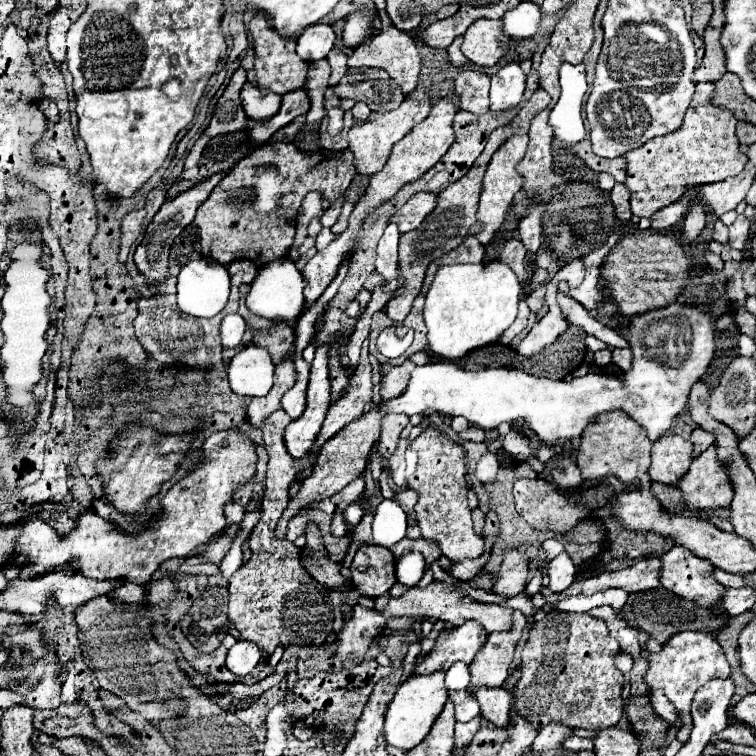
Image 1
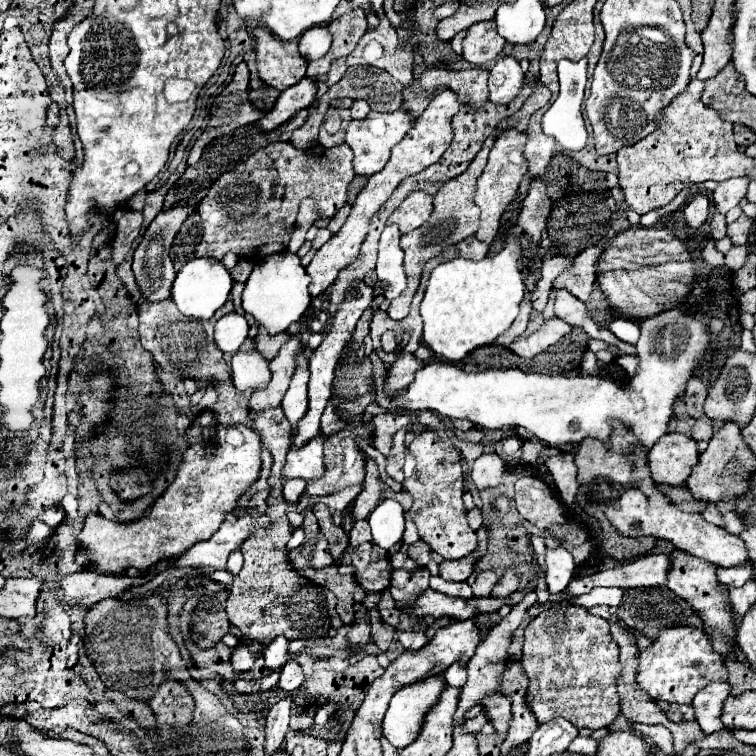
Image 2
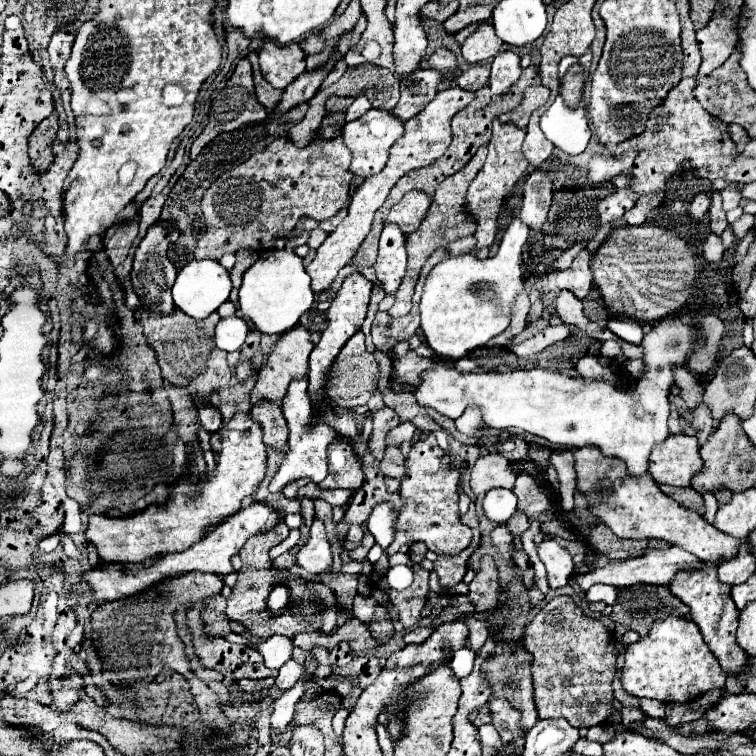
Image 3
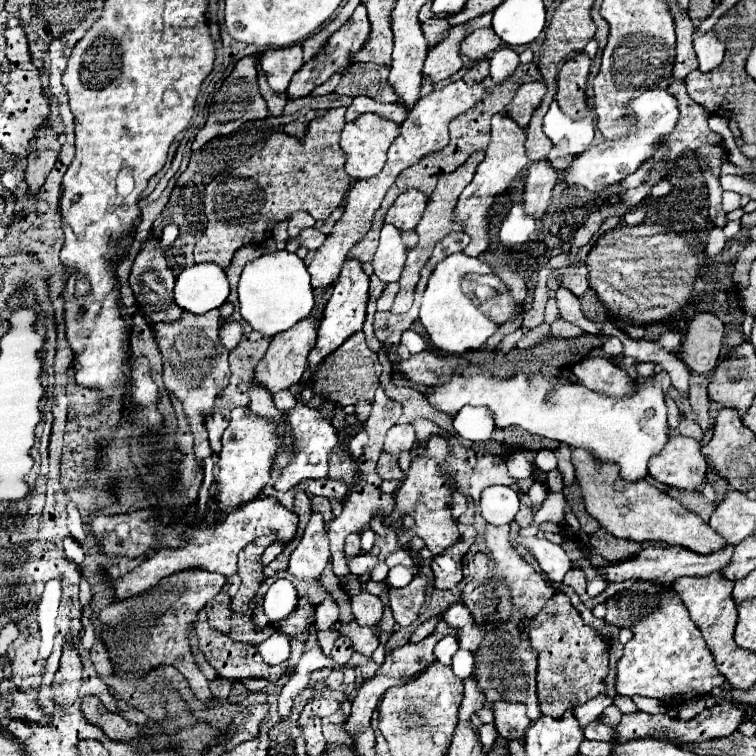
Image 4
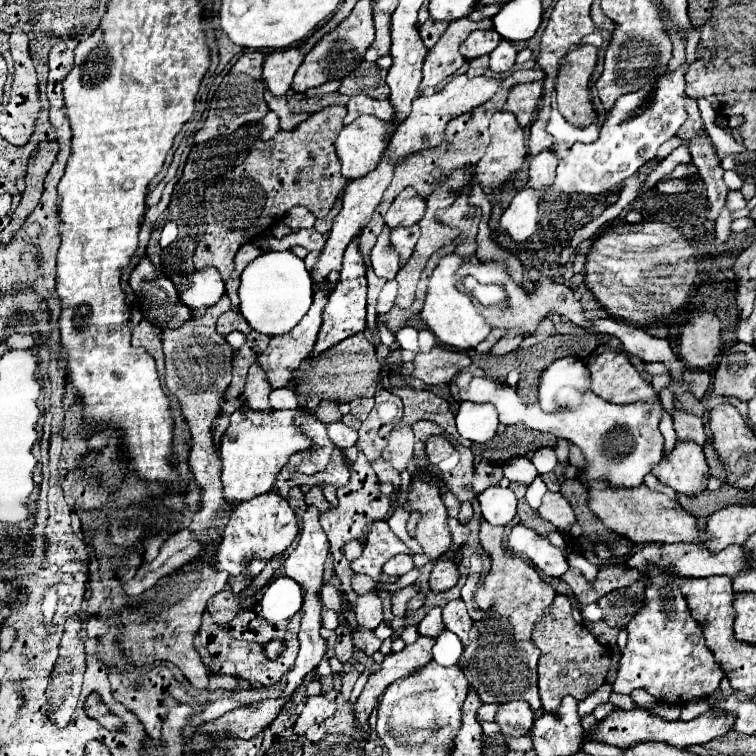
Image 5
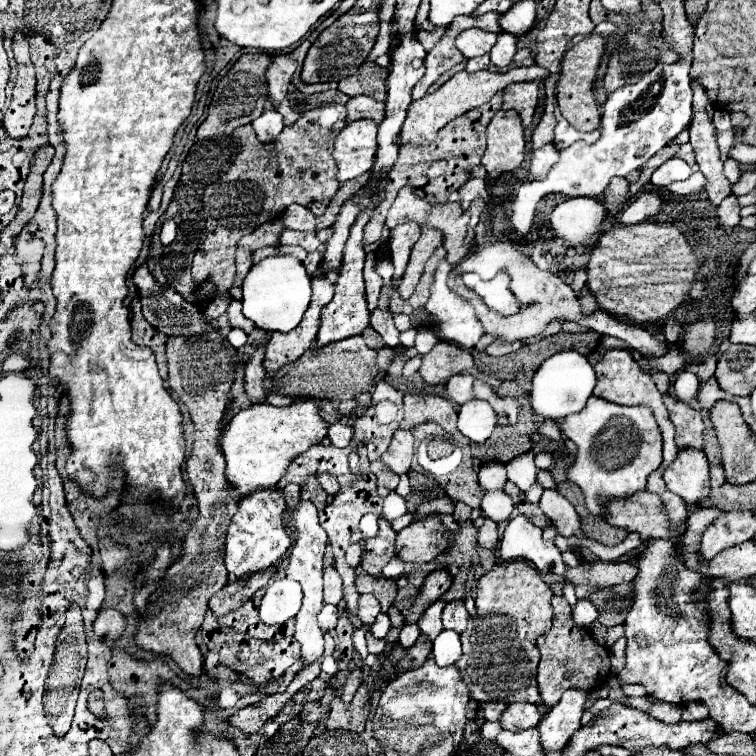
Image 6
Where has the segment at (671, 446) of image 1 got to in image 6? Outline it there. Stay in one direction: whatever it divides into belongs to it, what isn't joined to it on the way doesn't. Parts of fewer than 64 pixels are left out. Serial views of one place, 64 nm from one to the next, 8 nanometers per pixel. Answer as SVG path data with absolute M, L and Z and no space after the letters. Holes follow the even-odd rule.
M678 452L676 460L664 472L670 492L682 496L688 506L704 506L710 492L710 468L704 452Z

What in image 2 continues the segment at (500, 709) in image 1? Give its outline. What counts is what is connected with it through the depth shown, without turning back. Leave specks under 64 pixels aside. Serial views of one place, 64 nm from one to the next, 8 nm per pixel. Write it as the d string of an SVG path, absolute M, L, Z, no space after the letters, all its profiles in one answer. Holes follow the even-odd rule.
M490 694L482 700L482 706L486 708L486 716L490 718L490 722L494 724L496 732L506 738L508 734L508 726L510 726L510 720L512 720L512 712L510 712L510 700L506 696L500 696L500 694Z

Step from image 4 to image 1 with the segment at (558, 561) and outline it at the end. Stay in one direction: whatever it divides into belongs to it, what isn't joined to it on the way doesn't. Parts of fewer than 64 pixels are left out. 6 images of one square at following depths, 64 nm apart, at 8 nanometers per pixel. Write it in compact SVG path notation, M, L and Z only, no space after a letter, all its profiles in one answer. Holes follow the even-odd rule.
M562 552L548 562L548 578L550 578L548 588L552 592L564 592L574 582L574 576L576 576L576 568L568 552Z

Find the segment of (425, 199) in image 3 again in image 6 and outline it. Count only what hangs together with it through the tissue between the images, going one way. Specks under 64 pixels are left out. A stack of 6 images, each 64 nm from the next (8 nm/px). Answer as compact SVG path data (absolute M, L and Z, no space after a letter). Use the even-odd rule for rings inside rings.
M402 188L388 212L388 218L386 218L386 226L392 230L400 224L406 224L406 222L416 222L420 226L426 226L426 228L434 228L438 230L442 236L444 236L444 248L446 248L446 260L450 264L458 264L470 250L468 244L464 244L464 234L466 234L466 220L460 220L462 216L462 208L460 204L456 202L446 202L446 204L430 204L422 198L418 198L412 188Z

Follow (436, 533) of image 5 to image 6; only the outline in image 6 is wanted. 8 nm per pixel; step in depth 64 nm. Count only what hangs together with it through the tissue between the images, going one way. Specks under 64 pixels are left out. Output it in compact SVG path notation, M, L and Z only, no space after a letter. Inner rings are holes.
M430 516L428 520L408 524L396 536L396 558L404 562L432 562L448 546L446 540L440 544L440 548L434 544L434 530L448 532L438 516Z

